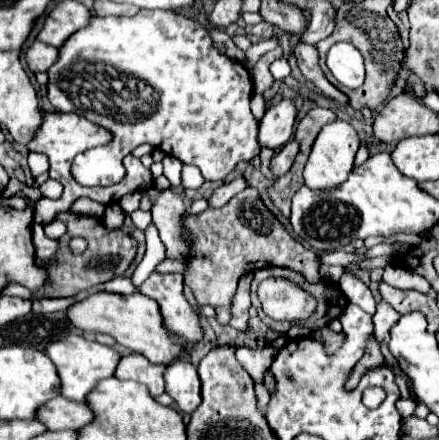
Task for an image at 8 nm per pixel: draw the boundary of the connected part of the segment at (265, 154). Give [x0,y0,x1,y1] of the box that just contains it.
[259,148,276,181]

